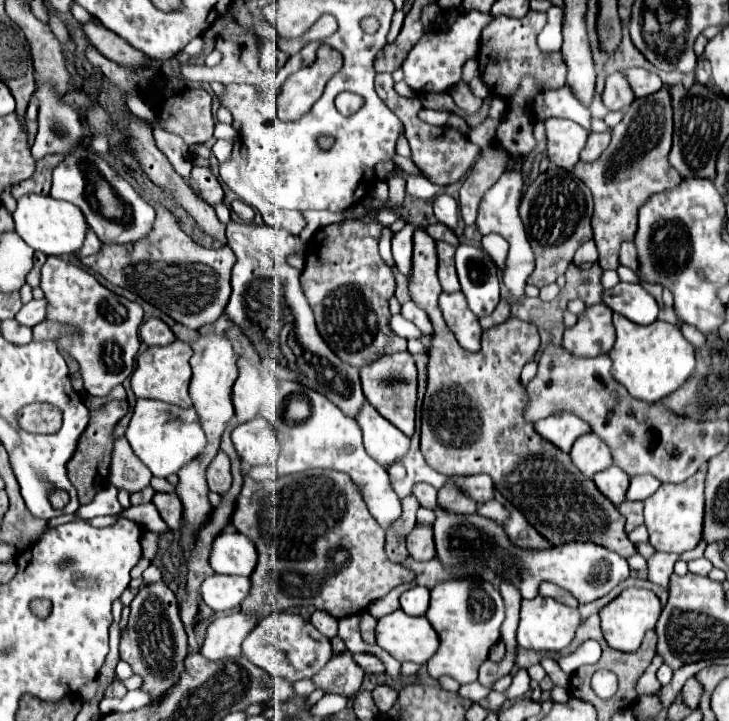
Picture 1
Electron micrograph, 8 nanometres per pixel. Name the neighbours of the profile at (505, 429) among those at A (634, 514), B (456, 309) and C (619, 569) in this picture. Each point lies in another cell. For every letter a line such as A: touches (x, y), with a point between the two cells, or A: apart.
A: touches (624, 517)
B: touches (453, 333)
C: touches (591, 542)

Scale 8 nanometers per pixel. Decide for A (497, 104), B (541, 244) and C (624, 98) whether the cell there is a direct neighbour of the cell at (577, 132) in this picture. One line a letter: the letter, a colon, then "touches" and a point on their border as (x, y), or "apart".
A: apart
B: touches (561, 167)
C: apart

